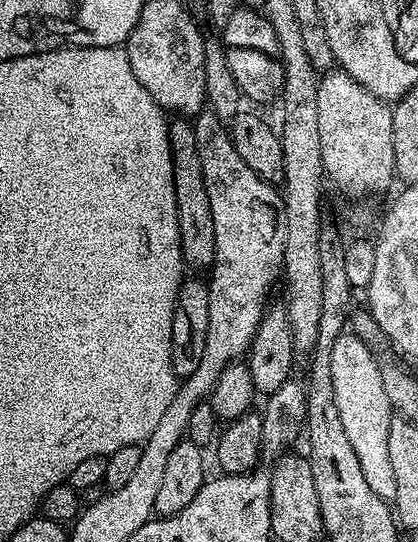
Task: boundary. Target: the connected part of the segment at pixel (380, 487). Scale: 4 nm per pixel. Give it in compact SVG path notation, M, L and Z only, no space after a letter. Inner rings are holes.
M343 333L332 345L332 386L336 393L336 409L340 409L340 422L344 425L344 434L352 445L356 458L360 461L360 470L364 473L372 493L376 497L392 501L396 497L396 477L392 477L392 460L388 458L388 425L392 418L392 408L384 393L384 383L381 381L382 367L374 360L375 352L363 340L353 333Z

